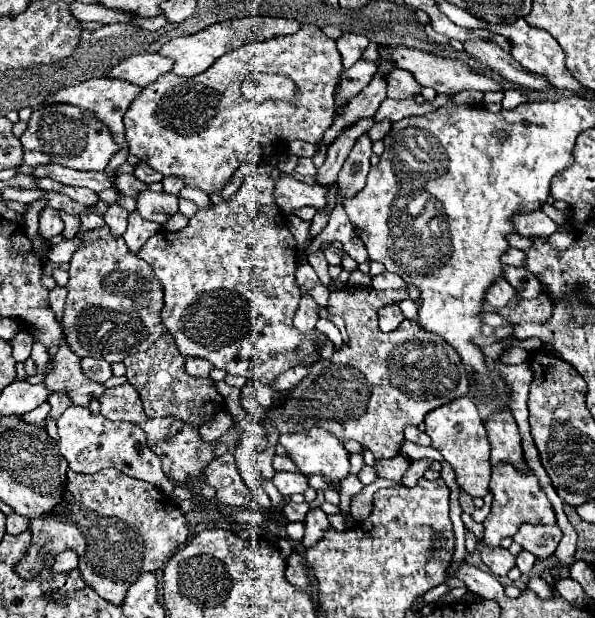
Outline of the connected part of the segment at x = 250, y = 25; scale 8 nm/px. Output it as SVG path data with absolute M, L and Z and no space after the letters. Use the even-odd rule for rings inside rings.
M249 16L249 18L241 18L241 20L229 20L229 22L213 24L213 26L205 28L197 34L191 34L191 36L173 38L161 48L161 54L175 60L173 74L177 74L177 76L197 76L197 74L205 72L219 56L223 56L231 50L237 50L237 48L241 48L249 42L261 42L261 40L269 40L269 38L283 36L283 34L295 34L299 30L299 26L301 24L297 20L287 20L287 18Z

